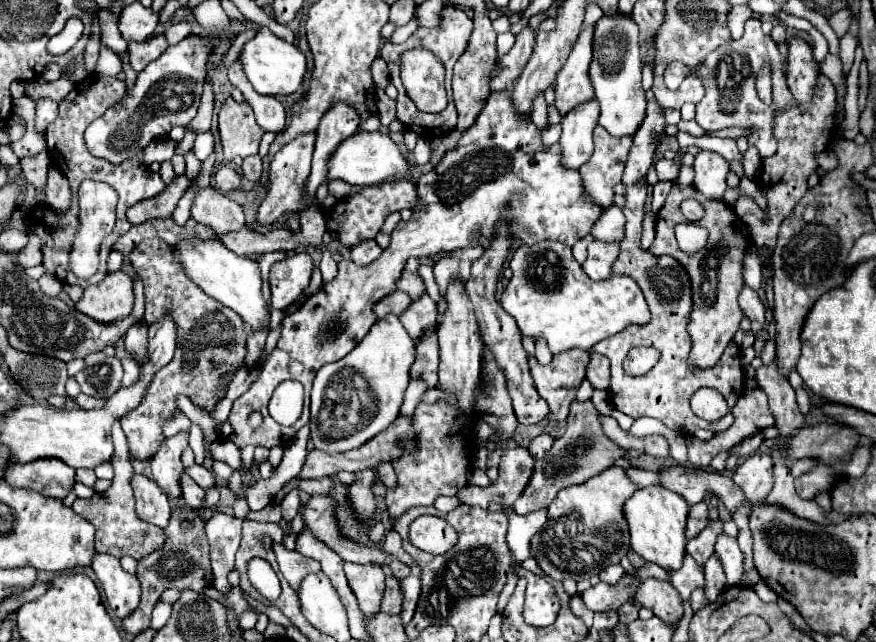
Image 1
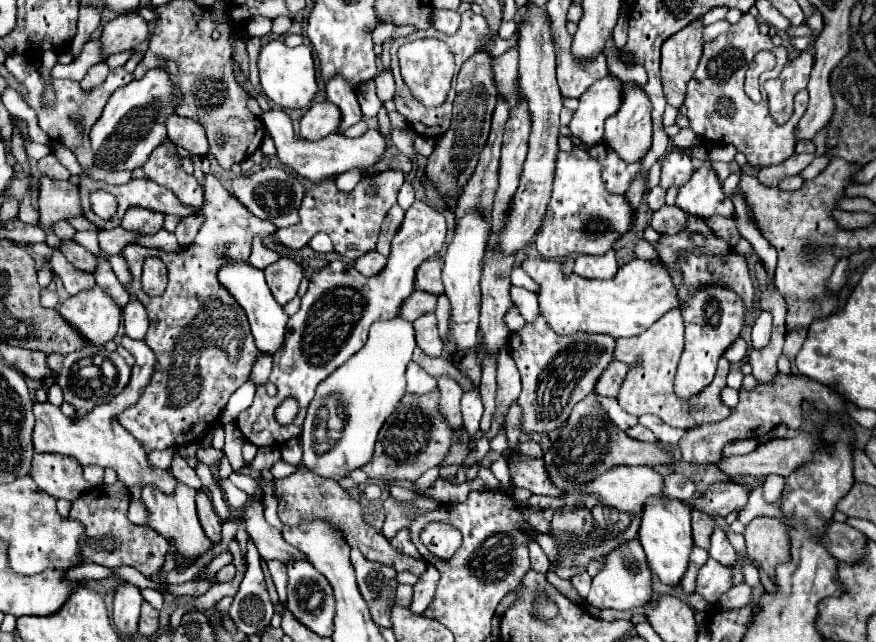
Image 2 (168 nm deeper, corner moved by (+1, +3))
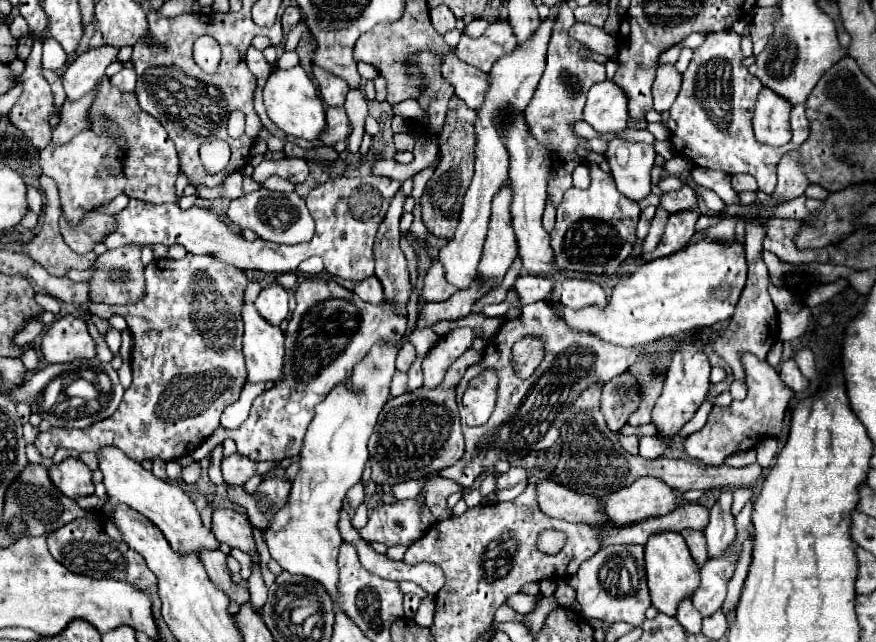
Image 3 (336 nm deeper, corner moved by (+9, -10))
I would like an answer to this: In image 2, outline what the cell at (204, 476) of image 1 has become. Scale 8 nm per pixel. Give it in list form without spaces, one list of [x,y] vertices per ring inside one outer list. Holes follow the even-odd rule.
[[[178,453],[172,459],[172,473],[174,473],[176,479],[180,479],[182,483],[186,483],[192,489],[200,489],[202,487],[202,481],[198,479],[196,471],[182,457],[178,457]]]

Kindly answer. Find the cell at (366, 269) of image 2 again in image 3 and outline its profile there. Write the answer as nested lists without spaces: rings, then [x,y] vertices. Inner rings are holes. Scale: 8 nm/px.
[[[370,276],[370,278],[362,280],[360,284],[356,284],[354,294],[370,304],[380,304],[384,300],[384,290],[382,290],[380,280],[376,276]]]

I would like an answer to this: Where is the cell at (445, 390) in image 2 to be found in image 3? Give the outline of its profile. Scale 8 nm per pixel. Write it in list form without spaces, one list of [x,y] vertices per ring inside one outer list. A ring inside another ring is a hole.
[[[456,328],[456,330],[448,332],[444,338],[440,338],[430,348],[430,352],[426,354],[426,358],[422,362],[424,386],[426,388],[440,386],[448,366],[458,356],[462,356],[472,346],[472,342],[476,338],[484,338],[484,332],[482,330],[474,330],[474,328]]]

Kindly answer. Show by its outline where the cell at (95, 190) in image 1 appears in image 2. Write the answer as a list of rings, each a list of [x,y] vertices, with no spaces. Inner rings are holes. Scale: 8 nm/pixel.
[[[98,189],[98,191],[92,191],[92,193],[90,193],[90,201],[92,201],[92,211],[94,211],[100,219],[110,219],[110,217],[114,217],[116,207],[118,207],[114,195],[110,195],[108,191]]]

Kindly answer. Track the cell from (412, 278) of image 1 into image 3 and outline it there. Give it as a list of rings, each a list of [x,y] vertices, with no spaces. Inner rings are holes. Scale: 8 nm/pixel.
[[[434,262],[434,266],[430,268],[426,280],[424,280],[424,300],[426,302],[442,302],[446,298],[450,298],[456,292],[456,286],[450,286],[446,276],[444,276],[444,266],[440,262]]]

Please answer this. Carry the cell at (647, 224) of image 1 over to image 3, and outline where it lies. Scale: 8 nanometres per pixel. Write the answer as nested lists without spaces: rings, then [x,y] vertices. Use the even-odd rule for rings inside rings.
[[[676,212],[676,214],[672,214],[668,224],[666,224],[662,242],[656,246],[654,252],[644,254],[644,260],[654,262],[658,258],[672,256],[672,254],[684,250],[692,238],[692,234],[694,234],[694,224],[696,224],[698,216],[700,216],[698,212]]]

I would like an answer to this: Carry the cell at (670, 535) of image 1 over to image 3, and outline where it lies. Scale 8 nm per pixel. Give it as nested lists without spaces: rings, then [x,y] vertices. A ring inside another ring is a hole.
[[[656,534],[656,538],[646,544],[646,574],[652,606],[668,616],[676,616],[678,604],[684,598],[692,598],[700,586],[700,568],[692,560],[690,550],[680,534]]]

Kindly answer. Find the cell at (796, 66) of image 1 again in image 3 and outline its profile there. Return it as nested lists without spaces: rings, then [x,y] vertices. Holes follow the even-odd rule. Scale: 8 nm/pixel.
[[[762,88],[752,116],[754,136],[768,146],[784,146],[792,136],[788,130],[790,110],[792,106],[788,106],[784,98],[776,98],[776,94]]]

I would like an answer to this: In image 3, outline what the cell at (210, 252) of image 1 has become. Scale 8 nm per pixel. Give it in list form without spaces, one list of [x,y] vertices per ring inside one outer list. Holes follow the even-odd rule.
[[[254,304],[242,306],[244,320],[244,356],[248,368],[248,382],[270,382],[282,380],[284,370],[284,332],[280,326],[264,322],[256,314]]]

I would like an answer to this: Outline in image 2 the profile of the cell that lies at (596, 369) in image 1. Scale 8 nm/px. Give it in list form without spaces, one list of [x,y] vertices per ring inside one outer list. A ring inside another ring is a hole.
[[[612,361],[606,371],[602,373],[602,377],[596,381],[596,387],[594,391],[600,393],[600,395],[606,395],[606,397],[616,397],[622,381],[624,381],[624,373],[628,371],[628,367],[620,361]]]

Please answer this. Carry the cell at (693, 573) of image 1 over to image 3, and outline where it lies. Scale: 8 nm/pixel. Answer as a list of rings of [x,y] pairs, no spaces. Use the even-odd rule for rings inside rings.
[[[730,544],[726,550],[722,550],[720,556],[710,558],[704,568],[700,570],[702,582],[696,594],[692,596],[694,608],[706,618],[712,616],[716,610],[720,610],[724,598],[726,598],[726,586],[730,578],[734,576],[738,558],[742,552],[742,544]]]

